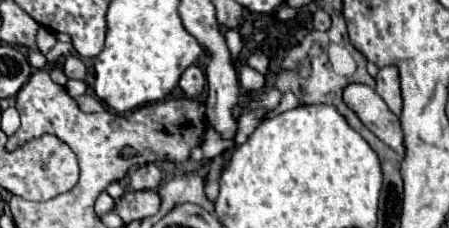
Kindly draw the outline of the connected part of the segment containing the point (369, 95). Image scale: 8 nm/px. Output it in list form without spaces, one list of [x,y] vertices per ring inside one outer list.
[[[348,83],[344,87],[344,103],[360,117],[360,121],[386,145],[390,145],[396,153],[404,155],[402,129],[396,115],[390,113],[388,105],[380,99],[380,95],[362,83]]]

